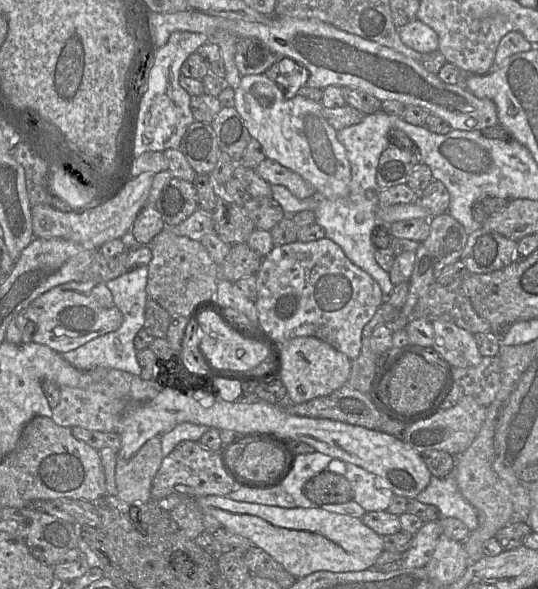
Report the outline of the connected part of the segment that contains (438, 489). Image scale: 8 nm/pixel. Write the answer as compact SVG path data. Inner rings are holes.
M455 467L445 478L432 476L428 486L416 499L421 503L437 507L443 518L460 520L469 531L474 531L478 527L475 508L463 497L459 490Z

